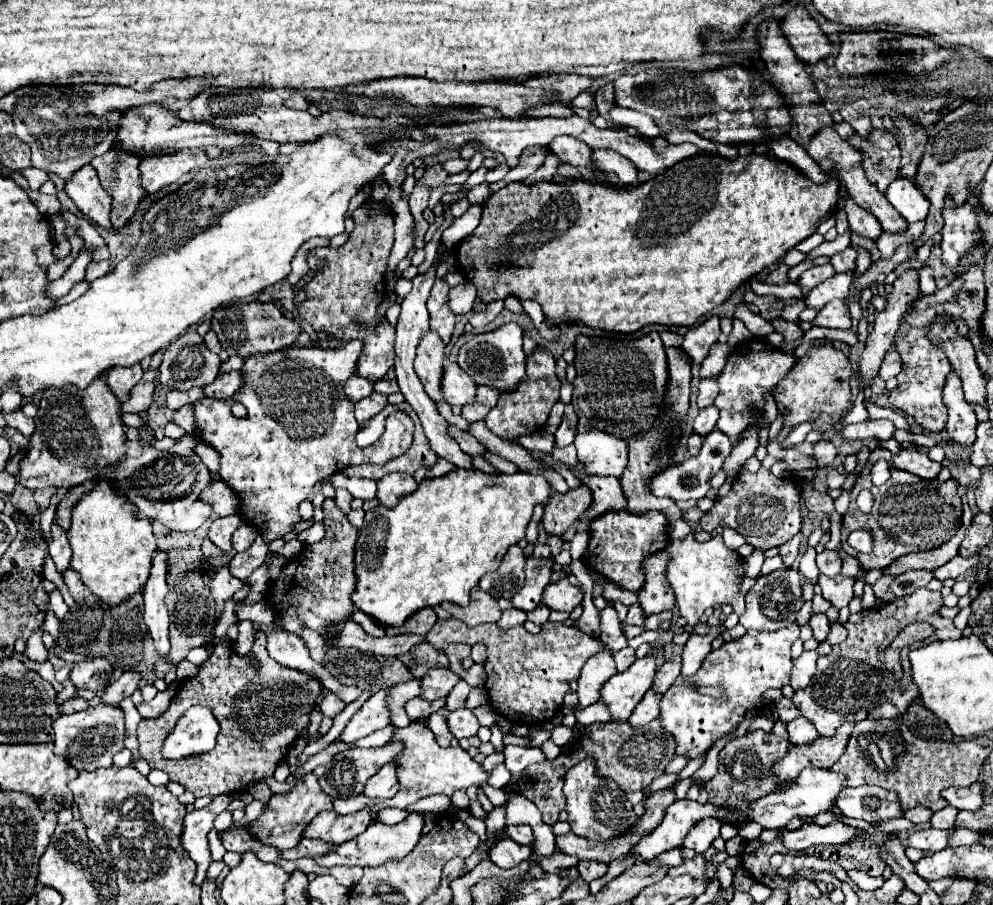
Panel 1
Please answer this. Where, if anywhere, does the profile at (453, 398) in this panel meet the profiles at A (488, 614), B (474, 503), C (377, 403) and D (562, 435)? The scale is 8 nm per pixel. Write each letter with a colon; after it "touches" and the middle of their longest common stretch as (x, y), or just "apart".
A: apart
B: apart
C: apart
D: apart

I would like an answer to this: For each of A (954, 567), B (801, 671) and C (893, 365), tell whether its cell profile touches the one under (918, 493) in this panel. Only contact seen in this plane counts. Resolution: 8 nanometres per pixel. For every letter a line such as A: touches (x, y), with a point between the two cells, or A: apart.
A: apart
B: apart
C: apart

